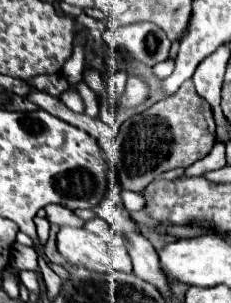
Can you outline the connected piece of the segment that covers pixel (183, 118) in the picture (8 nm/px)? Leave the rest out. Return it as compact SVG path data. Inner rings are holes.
M185 81L179 87L177 95L169 95L145 109L139 123L121 123L109 167L117 175L121 189L143 191L161 173L177 167L189 167L195 161L203 159L211 151L213 143L215 121L207 119L207 101L197 95L191 81ZM139 159L143 161L143 165L139 165Z

